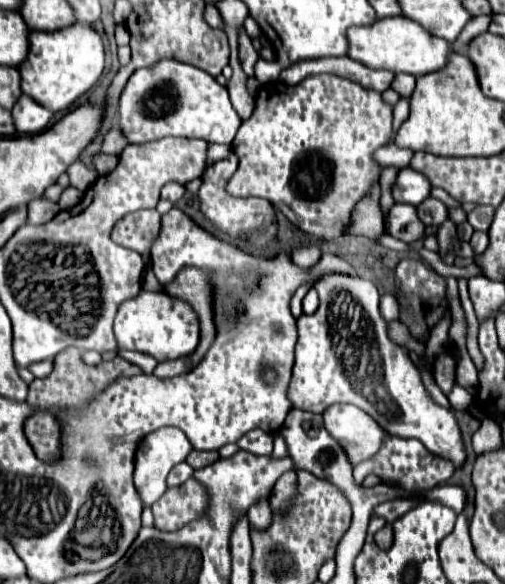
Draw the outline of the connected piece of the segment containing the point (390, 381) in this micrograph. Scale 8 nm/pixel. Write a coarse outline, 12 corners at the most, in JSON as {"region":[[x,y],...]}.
{"region":[[326,273],[288,397],[352,403],[456,467],[452,409],[390,341],[376,285]]}

